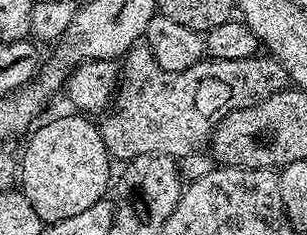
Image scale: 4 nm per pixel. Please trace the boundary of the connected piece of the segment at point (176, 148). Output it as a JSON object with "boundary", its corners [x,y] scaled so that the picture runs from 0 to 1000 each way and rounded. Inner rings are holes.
{"boundary":[[[440,200],[391,277],[391,357],[368,460],[329,502],[326,545],[362,672],[407,694],[456,660],[534,660],[596,677],[619,634],[674,613],[691,553],[726,494],[821,455],[935,374],[925,285],[876,234],[808,251],[642,260],[583,311],[534,302],[472,200]]]}

